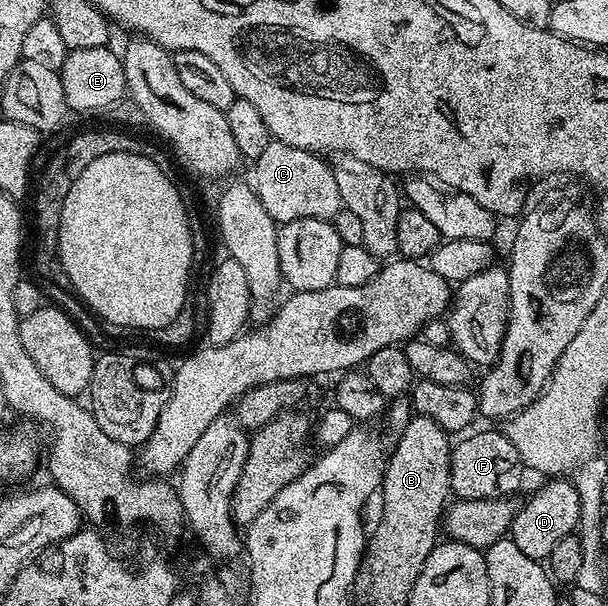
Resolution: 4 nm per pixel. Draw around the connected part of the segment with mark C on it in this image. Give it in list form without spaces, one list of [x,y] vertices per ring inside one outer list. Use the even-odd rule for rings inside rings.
[[[270,139],[269,145],[249,165],[247,183],[249,189],[263,202],[263,210],[271,214],[278,225],[295,218],[319,218],[332,221],[333,215],[341,209],[339,186],[335,182],[335,171],[324,164],[315,152],[287,146],[287,142]]]

